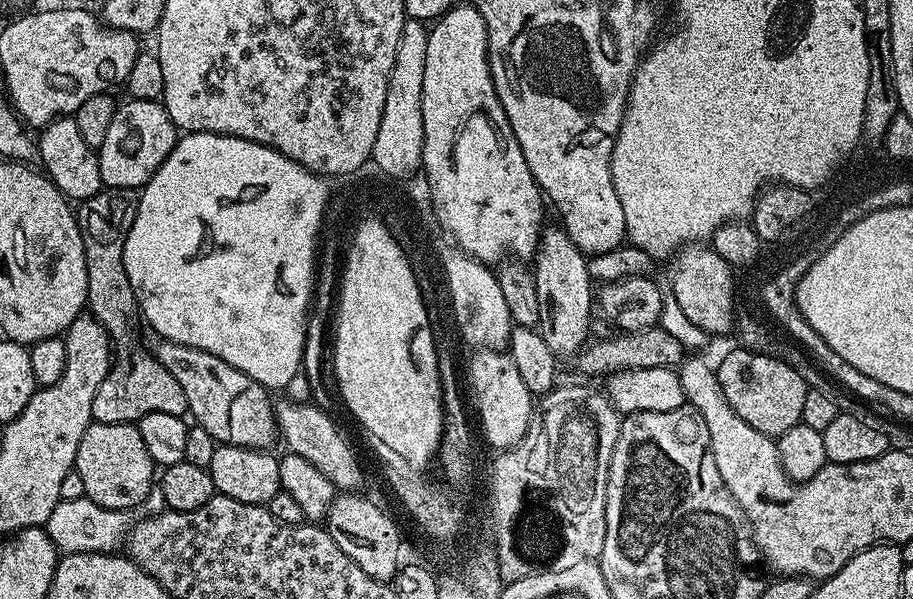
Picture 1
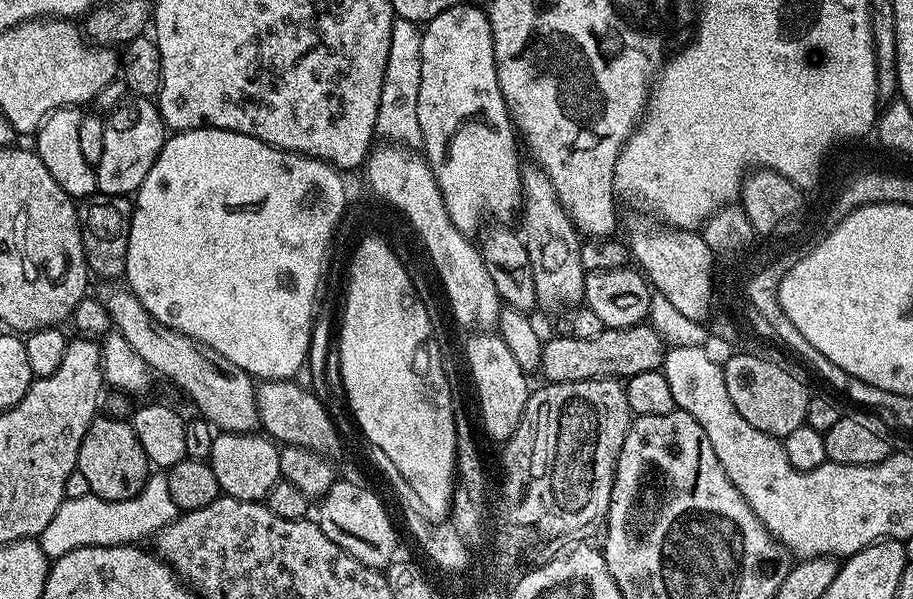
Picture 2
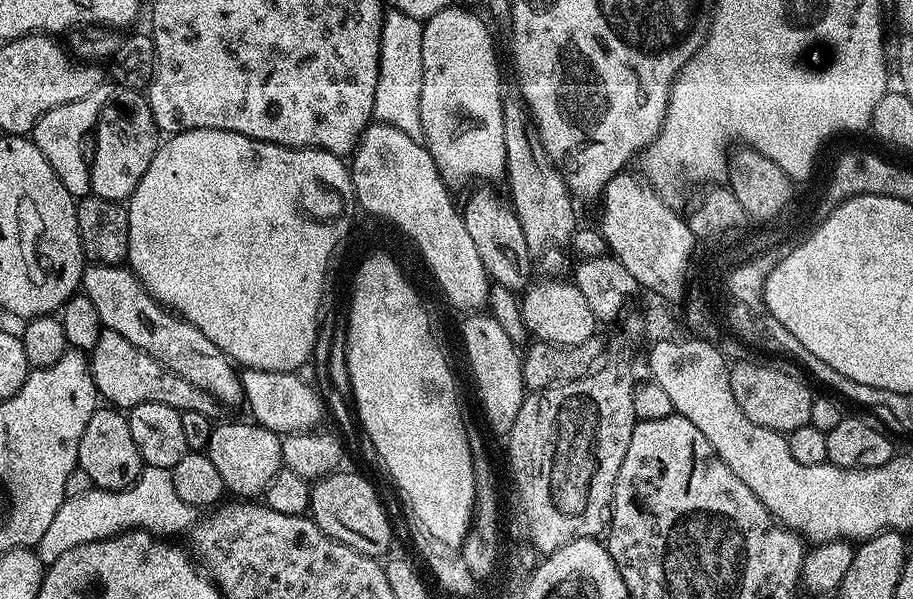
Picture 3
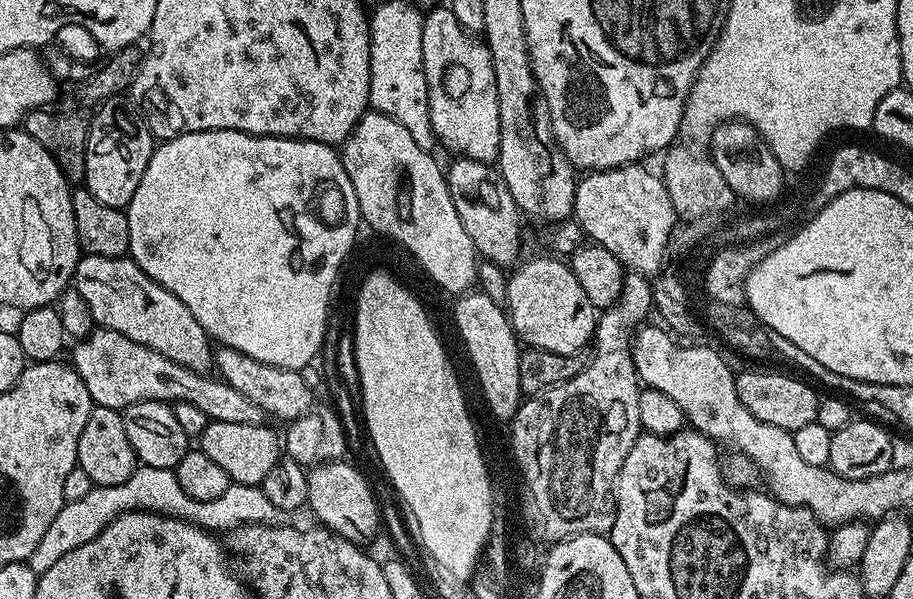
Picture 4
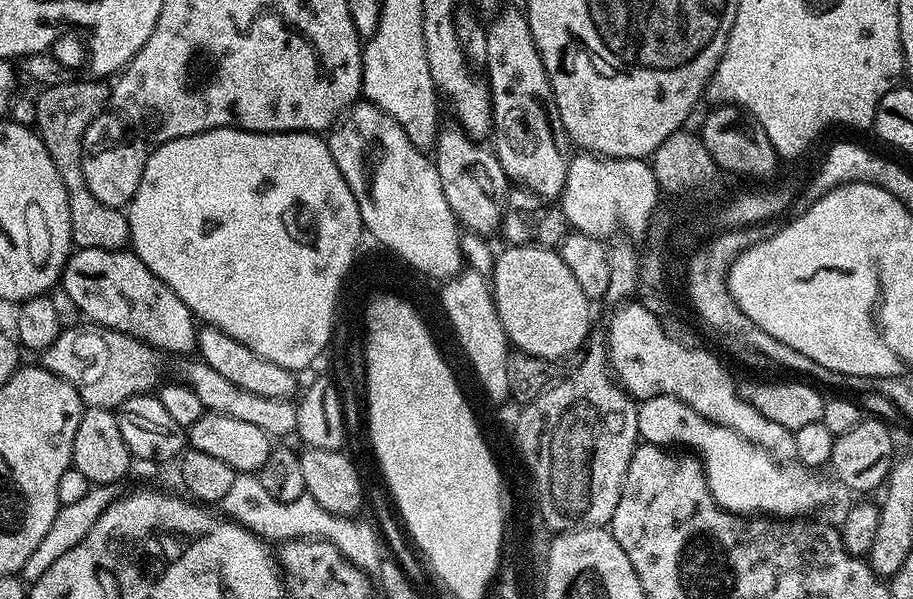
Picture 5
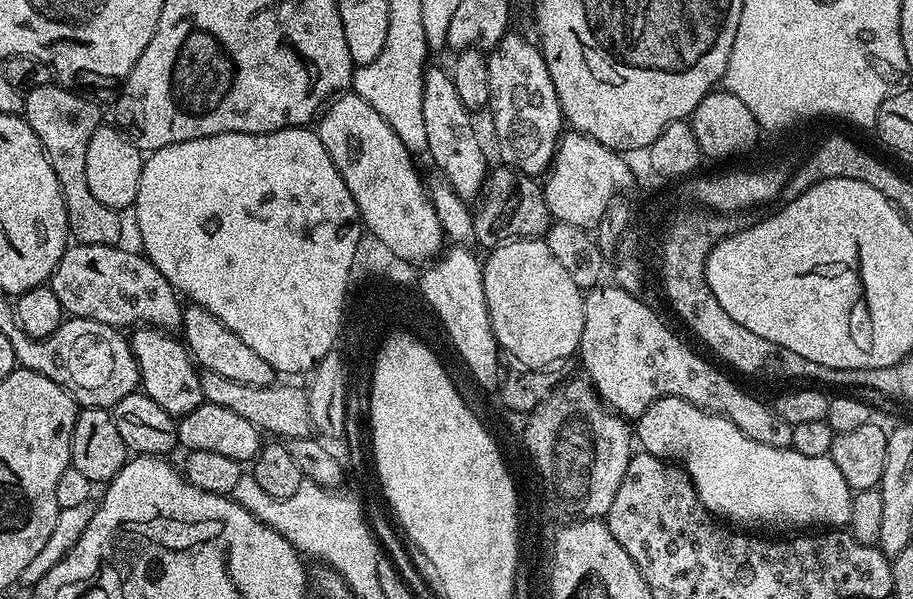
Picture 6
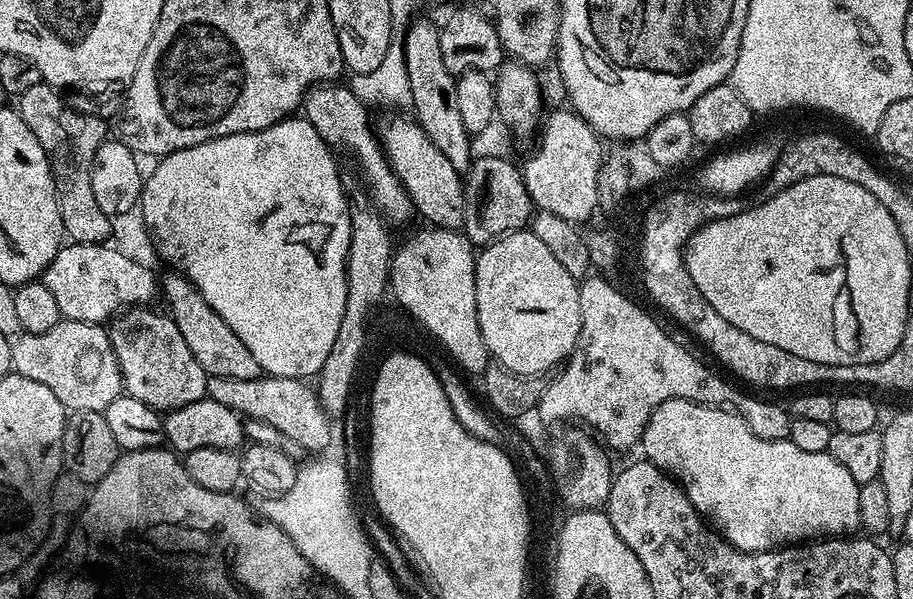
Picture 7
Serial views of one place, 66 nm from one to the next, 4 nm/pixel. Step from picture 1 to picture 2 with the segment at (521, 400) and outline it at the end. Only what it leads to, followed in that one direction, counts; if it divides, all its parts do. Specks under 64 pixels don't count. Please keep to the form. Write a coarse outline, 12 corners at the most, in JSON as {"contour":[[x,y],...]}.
{"contour":[[499,334],[464,348],[483,430],[516,433],[529,377]]}

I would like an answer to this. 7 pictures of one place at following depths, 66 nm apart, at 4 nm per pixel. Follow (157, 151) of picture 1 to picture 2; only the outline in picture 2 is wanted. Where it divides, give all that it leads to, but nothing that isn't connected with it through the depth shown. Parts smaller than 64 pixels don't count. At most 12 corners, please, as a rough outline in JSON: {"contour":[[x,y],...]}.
{"contour":[[128,98],[105,119],[96,187],[128,196],[166,139],[151,99]]}

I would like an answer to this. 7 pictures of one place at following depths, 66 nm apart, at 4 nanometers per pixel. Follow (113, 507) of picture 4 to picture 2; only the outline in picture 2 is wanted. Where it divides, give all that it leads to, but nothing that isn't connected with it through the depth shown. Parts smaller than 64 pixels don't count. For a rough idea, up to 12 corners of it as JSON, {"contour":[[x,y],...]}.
{"contour":[[167,475],[134,498],[64,499],[38,539],[49,561],[155,537],[177,515]]}

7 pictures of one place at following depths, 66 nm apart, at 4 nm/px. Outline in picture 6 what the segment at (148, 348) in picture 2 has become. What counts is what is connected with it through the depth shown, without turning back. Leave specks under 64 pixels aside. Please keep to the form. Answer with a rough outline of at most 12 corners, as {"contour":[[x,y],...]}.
{"contour":[[73,243],[50,287],[69,317],[176,330],[181,297],[139,251]]}

